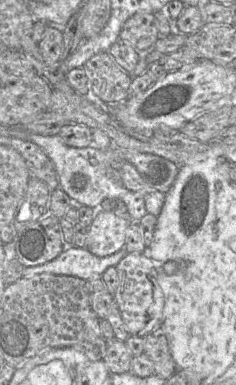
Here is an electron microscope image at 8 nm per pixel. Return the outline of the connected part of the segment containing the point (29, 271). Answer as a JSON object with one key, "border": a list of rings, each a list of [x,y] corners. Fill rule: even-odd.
{"border":[[[67,245],[55,259],[38,266],[25,267],[23,277],[48,273],[74,276],[88,282],[101,278],[108,267],[115,267],[126,254],[128,252],[125,245],[116,253],[106,257],[98,257],[86,248]]]}

